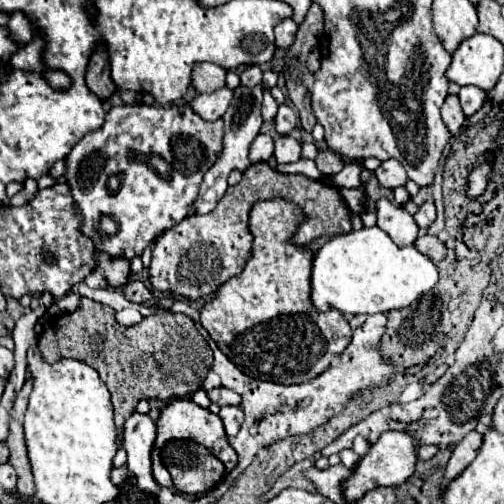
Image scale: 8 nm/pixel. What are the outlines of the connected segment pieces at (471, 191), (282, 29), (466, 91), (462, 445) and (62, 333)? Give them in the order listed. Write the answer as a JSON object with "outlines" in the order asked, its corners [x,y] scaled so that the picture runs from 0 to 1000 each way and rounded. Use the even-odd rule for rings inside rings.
{"outlines":[[[[960,323],[933,343],[933,351],[929,351],[929,387],[933,391],[948,391],[952,383],[960,383],[968,355],[972,355],[972,343],[976,343],[972,323]]],[[[560,38],[544,62],[548,62],[548,89],[560,97],[571,97],[587,73],[591,50],[579,38]]],[[[925,169],[925,173],[913,177],[909,192],[913,192],[913,208],[917,208],[921,228],[933,232],[933,228],[940,228],[956,212],[956,204],[964,196],[964,185],[956,177],[940,173],[940,169]]],[[[937,855],[937,859],[929,859],[929,863],[905,883],[905,891],[897,895],[897,907],[889,911],[885,931],[881,931],[877,970],[881,970],[897,950],[905,950],[905,942],[913,942],[913,935],[921,935],[921,931],[937,919],[937,911],[944,907],[944,895],[948,895],[948,887],[952,887],[952,879],[956,879],[956,863],[944,859],[944,855]]],[[[163,589],[163,605],[147,621],[119,625],[91,645],[75,685],[95,720],[131,708],[175,720],[198,740],[198,752],[222,780],[234,871],[242,871],[242,843],[250,827],[262,823],[282,788],[321,796],[341,788],[373,788],[397,772],[413,732],[421,728],[417,685],[397,665],[385,637],[365,621],[325,617],[317,625],[286,629],[286,637],[274,645],[242,649],[230,641],[220,609],[171,589]]]]}

